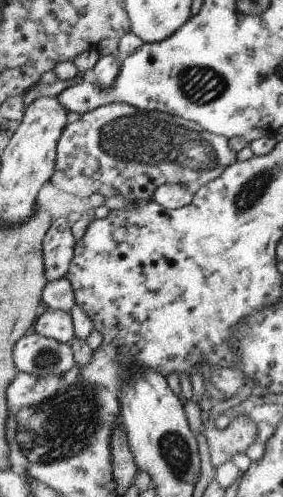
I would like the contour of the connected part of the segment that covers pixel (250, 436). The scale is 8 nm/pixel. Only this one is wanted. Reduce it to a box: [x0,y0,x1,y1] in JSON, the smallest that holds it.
[202,415,257,468]

